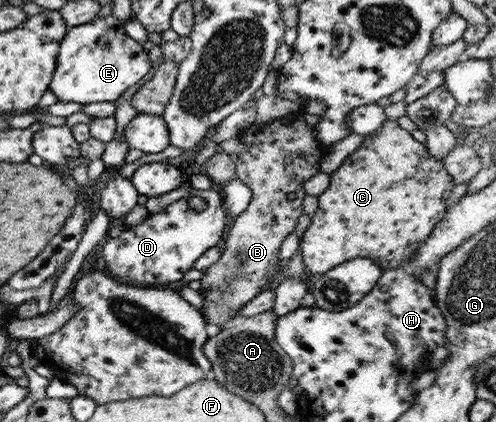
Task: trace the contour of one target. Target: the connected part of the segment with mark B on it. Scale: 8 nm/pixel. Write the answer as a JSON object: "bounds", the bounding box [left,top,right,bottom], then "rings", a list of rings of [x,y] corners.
{"bounds":[199,112,328,326],"rings":[[[301,112],[266,124],[254,122],[239,132],[238,140],[247,150],[234,157],[236,178],[252,189],[251,202],[231,226],[219,260],[204,271],[200,280],[203,290],[199,292],[205,299],[201,313],[205,315],[207,324],[213,322],[217,326],[229,324],[229,319],[235,313],[239,314],[243,305],[253,300],[262,290],[272,286],[275,274],[284,264],[278,256],[281,243],[295,230],[297,220],[304,214],[303,198],[308,194],[305,193],[303,184],[313,175],[321,173],[321,160],[328,151],[328,146],[317,139],[315,125],[308,124]]]}

